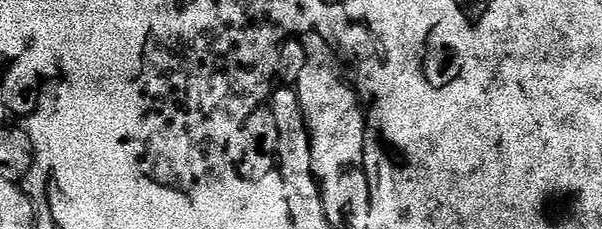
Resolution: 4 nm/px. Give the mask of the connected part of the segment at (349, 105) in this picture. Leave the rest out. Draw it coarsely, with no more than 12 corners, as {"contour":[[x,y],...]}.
{"contour":[[302,37],[297,108],[309,168],[335,176],[363,159],[365,108],[337,56]]}

